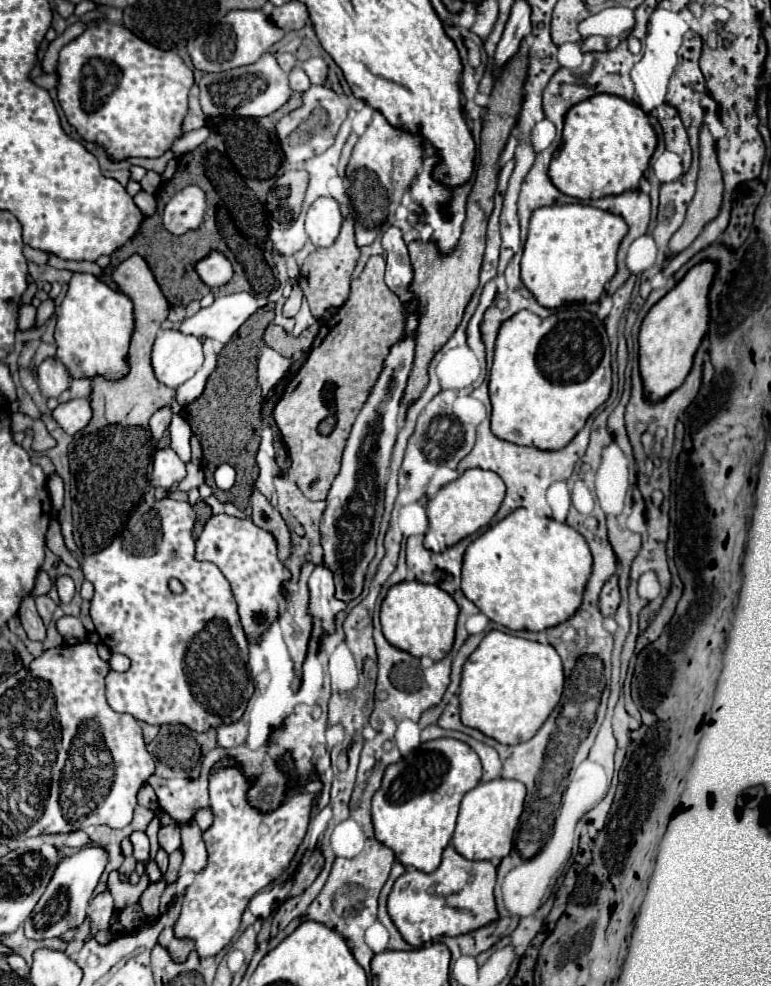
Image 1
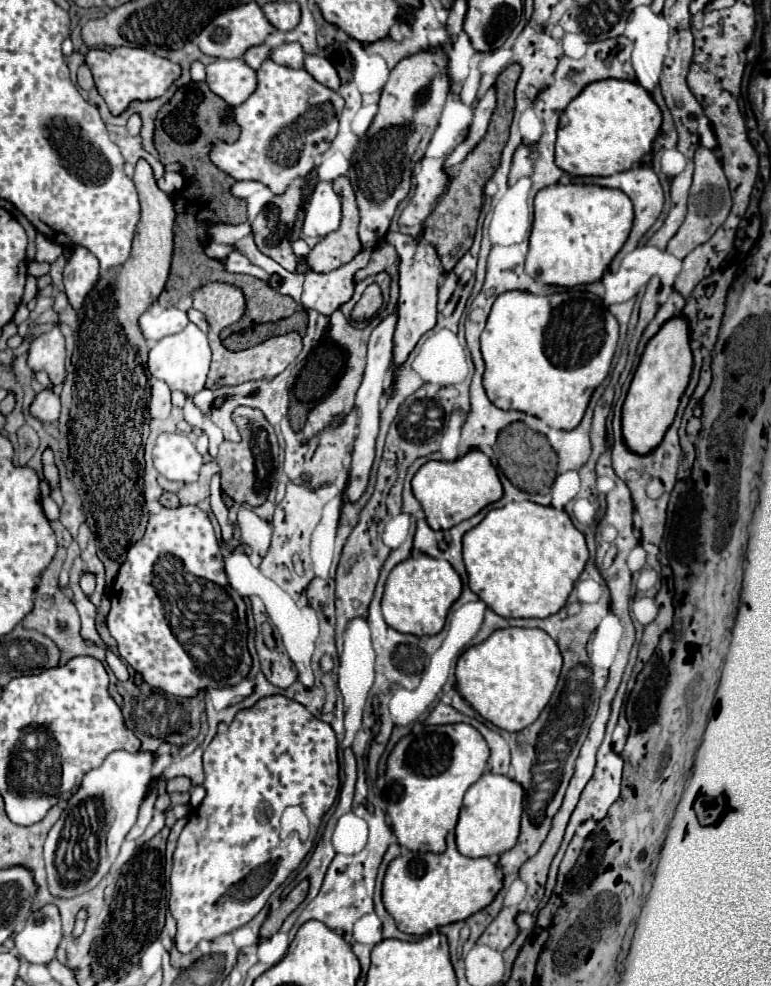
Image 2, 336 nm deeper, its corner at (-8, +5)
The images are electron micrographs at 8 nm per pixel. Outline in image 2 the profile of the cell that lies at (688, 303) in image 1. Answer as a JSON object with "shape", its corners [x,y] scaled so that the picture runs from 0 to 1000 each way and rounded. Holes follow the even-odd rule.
{"shape":[[[875,322],[865,326],[855,334],[855,338],[839,348],[808,409],[805,437],[811,443],[811,451],[816,451],[821,459],[842,459],[847,451],[857,449],[863,435],[868,435],[875,425],[881,405],[888,399],[888,392],[896,382],[896,372],[899,360],[894,352],[894,330],[891,324]]]}

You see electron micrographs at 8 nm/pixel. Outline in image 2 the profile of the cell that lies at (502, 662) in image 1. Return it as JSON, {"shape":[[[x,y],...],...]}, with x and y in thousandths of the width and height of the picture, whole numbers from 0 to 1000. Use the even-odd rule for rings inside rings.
{"shape":[[[645,638],[626,652],[595,664],[590,699],[626,729],[665,743],[686,737],[712,713],[728,683],[728,672],[722,652],[704,638]]]}

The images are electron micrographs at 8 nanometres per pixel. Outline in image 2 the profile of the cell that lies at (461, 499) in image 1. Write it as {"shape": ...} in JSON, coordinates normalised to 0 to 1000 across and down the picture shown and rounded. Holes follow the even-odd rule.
{"shape":[[[613,455],[593,468],[554,468],[533,488],[536,502],[546,510],[554,530],[564,539],[580,539],[588,532],[613,524],[634,510],[642,510],[652,504],[652,494],[645,482],[645,476],[637,472],[637,466]]]}

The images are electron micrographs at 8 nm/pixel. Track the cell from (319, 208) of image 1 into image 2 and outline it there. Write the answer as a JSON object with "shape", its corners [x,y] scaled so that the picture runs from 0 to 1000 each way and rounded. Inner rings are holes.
{"shape":[[[416,184],[398,208],[393,238],[396,240],[422,240],[440,230],[442,224],[442,204],[435,198],[429,186]]]}

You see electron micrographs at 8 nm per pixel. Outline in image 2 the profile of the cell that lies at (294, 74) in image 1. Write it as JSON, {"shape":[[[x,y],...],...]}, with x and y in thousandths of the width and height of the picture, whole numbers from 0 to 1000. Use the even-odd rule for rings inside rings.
{"shape":[[[367,44],[362,48],[354,50],[354,54],[349,56],[351,62],[357,62],[359,66],[370,66],[370,68],[377,68],[377,70],[388,70],[393,66],[393,50],[390,46],[385,44]]]}

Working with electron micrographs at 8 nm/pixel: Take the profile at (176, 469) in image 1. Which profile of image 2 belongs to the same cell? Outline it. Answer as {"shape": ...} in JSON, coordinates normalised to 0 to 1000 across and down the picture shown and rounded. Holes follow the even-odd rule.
{"shape":[[[211,439],[201,449],[198,470],[219,488],[250,490],[263,472],[263,463],[237,439]]]}

